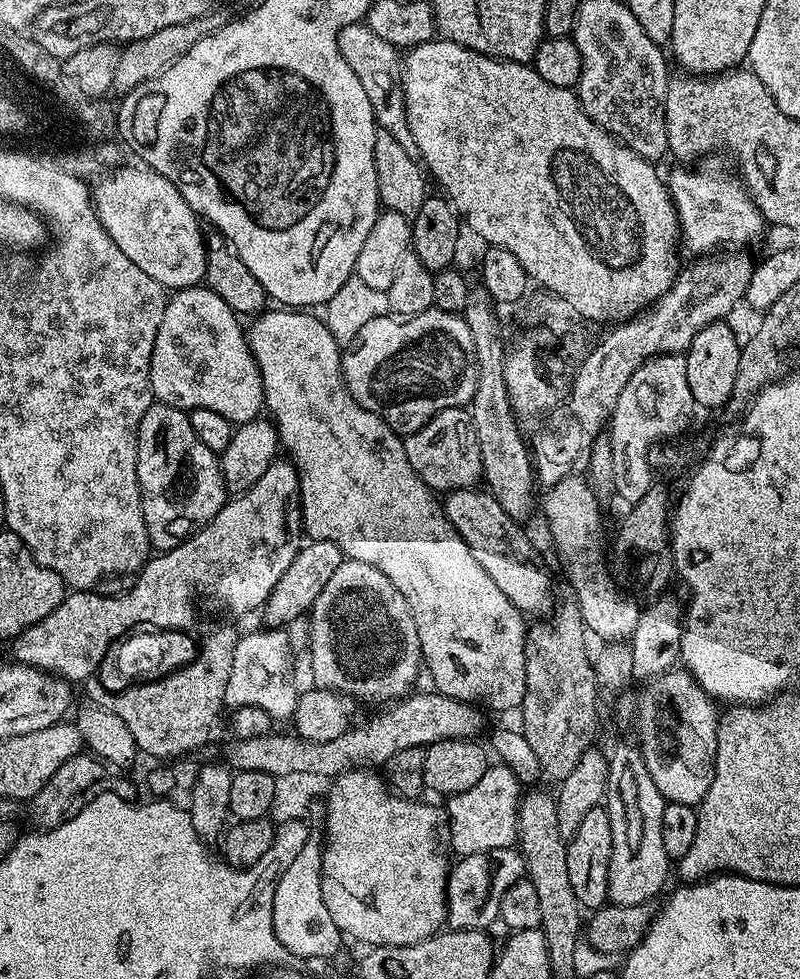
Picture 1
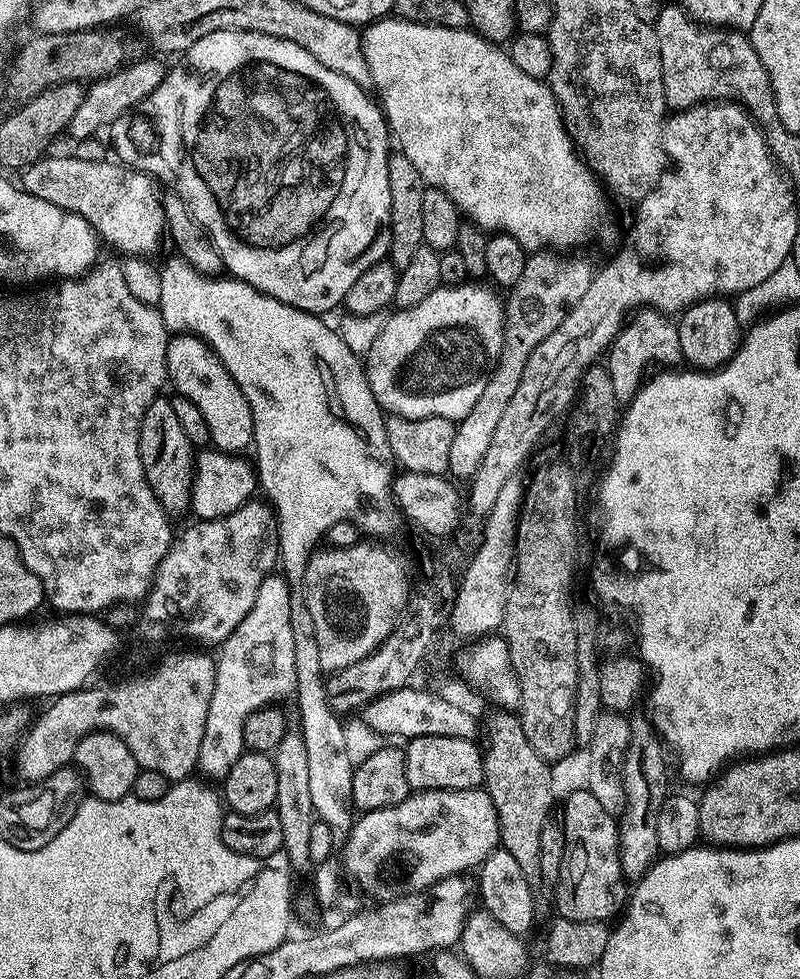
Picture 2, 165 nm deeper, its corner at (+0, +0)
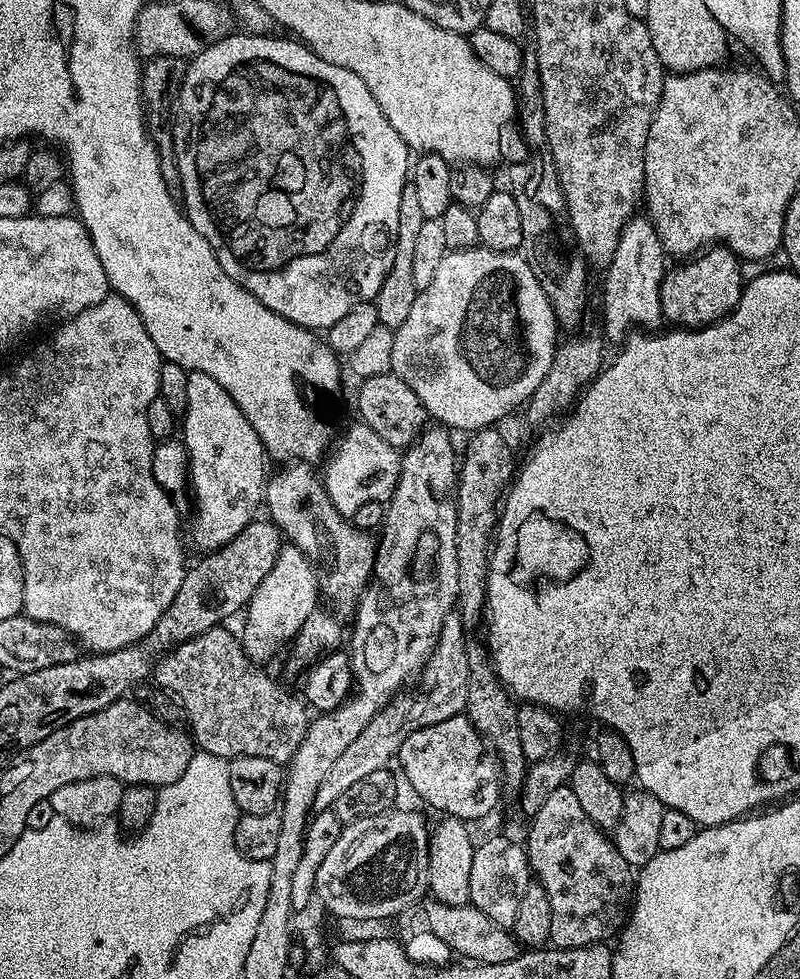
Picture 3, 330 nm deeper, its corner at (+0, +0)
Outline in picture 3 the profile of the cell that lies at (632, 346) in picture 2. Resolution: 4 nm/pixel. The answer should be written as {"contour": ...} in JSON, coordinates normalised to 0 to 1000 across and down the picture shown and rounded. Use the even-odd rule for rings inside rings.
{"contour":[[[805,219],[790,220],[773,243],[768,264],[754,275],[754,342],[761,348],[779,348],[791,338],[793,333],[800,337],[820,337],[826,334],[830,322],[825,312],[825,285],[833,277],[830,266],[833,267],[833,258],[815,226]]]}

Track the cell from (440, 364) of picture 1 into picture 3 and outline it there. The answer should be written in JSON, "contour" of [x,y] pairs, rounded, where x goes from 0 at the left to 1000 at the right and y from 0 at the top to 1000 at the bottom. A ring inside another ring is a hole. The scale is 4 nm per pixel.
{"contour":[[[604,251],[593,253],[571,253],[563,255],[553,264],[553,269],[548,271],[548,276],[543,279],[543,285],[539,286],[538,292],[524,295],[518,304],[518,314],[513,317],[513,322],[508,324],[508,329],[503,333],[493,336],[495,344],[493,345],[493,366],[490,367],[490,378],[493,383],[503,386],[518,402],[528,411],[531,422],[540,425],[541,430],[549,431],[554,436],[561,439],[576,437],[580,443],[589,443],[596,437],[613,437],[624,434],[629,425],[635,425],[645,416],[659,414],[660,408],[673,398],[673,390],[683,386],[683,378],[688,378],[690,364],[695,361],[698,350],[698,332],[695,323],[690,320],[688,308],[668,280],[668,276],[660,271],[654,260],[645,257],[619,257]]]}

